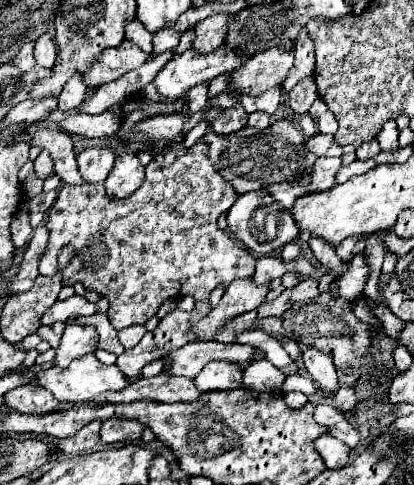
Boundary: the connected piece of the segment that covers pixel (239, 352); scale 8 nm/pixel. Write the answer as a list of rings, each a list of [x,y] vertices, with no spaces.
[[[190,342],[164,356],[170,366],[170,376],[196,378],[200,370],[212,360],[230,360],[240,366],[248,366],[254,348],[244,344],[222,344],[222,342]]]

